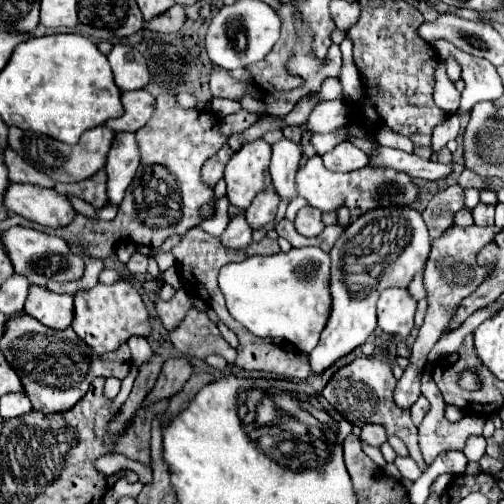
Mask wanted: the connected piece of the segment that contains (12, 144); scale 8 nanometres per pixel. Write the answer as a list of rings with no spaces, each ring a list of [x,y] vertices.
[[[104,125],[84,131],[84,135],[76,145],[60,143],[56,139],[50,139],[48,135],[34,135],[34,139],[30,139],[30,135],[26,135],[18,127],[10,127],[8,131],[8,147],[14,149],[26,163],[32,163],[38,171],[46,173],[52,181],[60,181],[60,183],[82,181],[86,177],[92,177],[100,167],[104,167],[112,139],[114,133]]]

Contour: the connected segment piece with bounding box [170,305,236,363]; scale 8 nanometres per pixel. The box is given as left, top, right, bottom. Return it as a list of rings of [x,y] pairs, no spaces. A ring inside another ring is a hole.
[[[194,305],[188,309],[180,325],[170,331],[170,341],[182,355],[188,357],[206,357],[210,353],[218,353],[226,357],[228,363],[236,359],[236,349],[230,347],[228,341],[220,335],[218,327],[208,319],[206,311],[200,311]]]

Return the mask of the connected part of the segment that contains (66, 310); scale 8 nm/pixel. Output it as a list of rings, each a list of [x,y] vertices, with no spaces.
[[[30,285],[24,311],[52,329],[66,329],[72,323],[72,297],[54,293],[46,287]]]

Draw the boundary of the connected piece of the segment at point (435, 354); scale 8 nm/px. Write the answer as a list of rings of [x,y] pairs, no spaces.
[[[492,303],[492,305],[486,305],[484,309],[478,309],[472,317],[466,319],[466,323],[462,323],[462,325],[460,325],[458,329],[454,329],[450,335],[440,337],[440,341],[432,347],[428,359],[430,359],[430,361],[436,361],[436,359],[440,359],[440,357],[444,357],[444,355],[454,353],[454,351],[462,345],[464,337],[466,337],[468,333],[472,333],[472,331],[474,331],[474,329],[476,329],[484,319],[492,317],[492,315],[496,313],[496,309],[500,309],[498,303]]]

